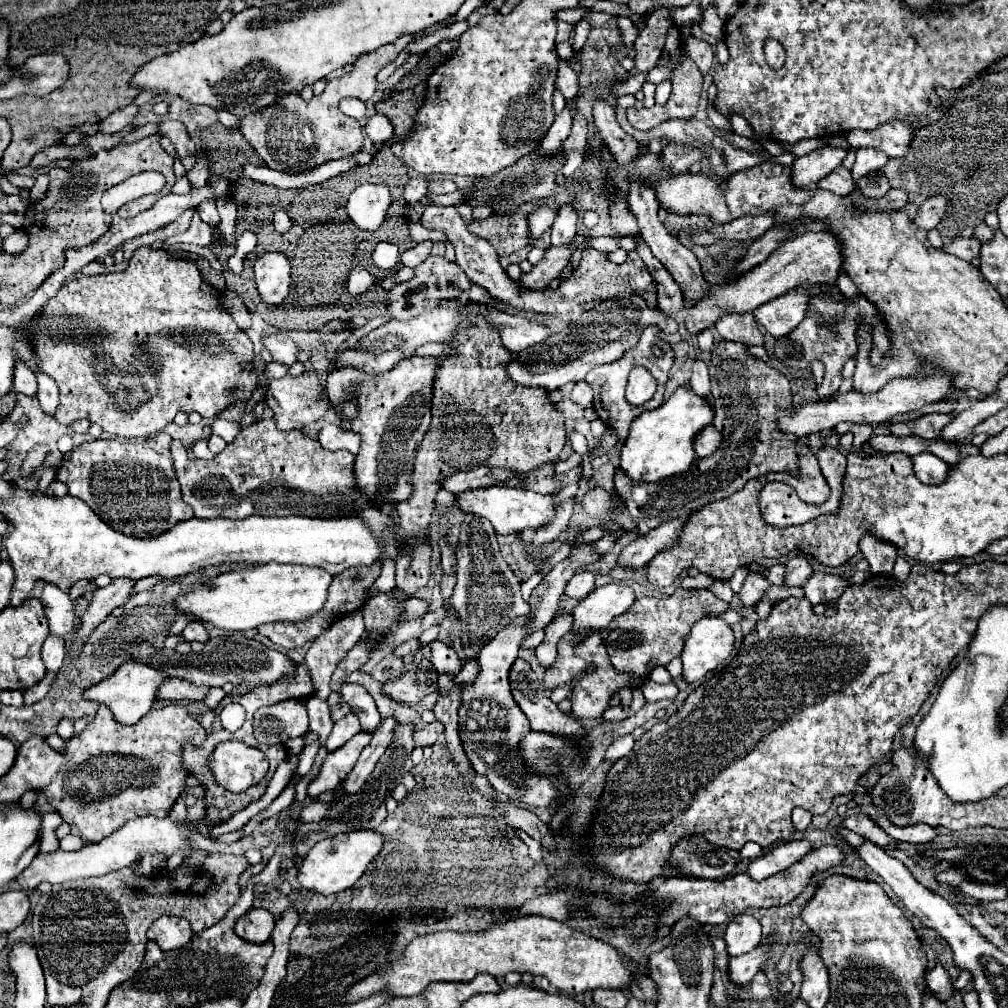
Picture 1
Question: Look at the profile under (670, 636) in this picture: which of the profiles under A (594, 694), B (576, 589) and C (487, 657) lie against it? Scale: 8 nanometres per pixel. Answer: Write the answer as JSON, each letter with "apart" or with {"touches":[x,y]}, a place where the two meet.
{"A":{"touches":[610,659]},"B":"apart","C":"apart"}

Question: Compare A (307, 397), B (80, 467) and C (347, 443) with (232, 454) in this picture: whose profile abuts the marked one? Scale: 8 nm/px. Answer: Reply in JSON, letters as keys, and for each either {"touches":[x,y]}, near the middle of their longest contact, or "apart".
{"A":{"touches":[282,429]},"B":{"touches":[178,481]},"C":{"touches":[334,450]}}

